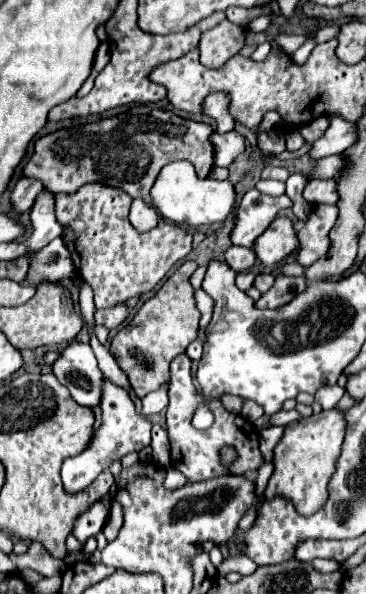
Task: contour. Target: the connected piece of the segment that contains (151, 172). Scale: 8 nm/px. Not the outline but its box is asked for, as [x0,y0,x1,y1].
[22,106,214,204]

